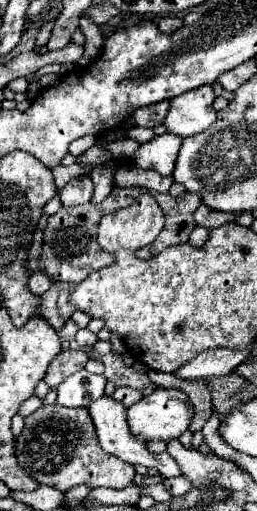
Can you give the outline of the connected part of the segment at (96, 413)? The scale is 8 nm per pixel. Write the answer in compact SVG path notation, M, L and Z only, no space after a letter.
M103 394L101 398L93 400L93 402L87 406L87 410L89 410L91 418L93 418L93 424L95 424L99 442L101 442L101 448L103 448L105 452L109 452L109 454L117 456L119 460L129 462L129 464L133 464L133 466L141 464L141 466L147 466L147 468L155 468L155 470L161 472L163 478L171 478L171 476L179 476L179 474L181 474L177 462L175 462L167 452L163 452L163 454L153 454L153 452L147 450L145 444L141 444L139 440L133 438L133 434L131 434L131 430L129 430L129 426L127 426L127 418L125 418L125 406L123 406L121 402L117 402L117 400L113 400L111 396L105 396L105 394Z

